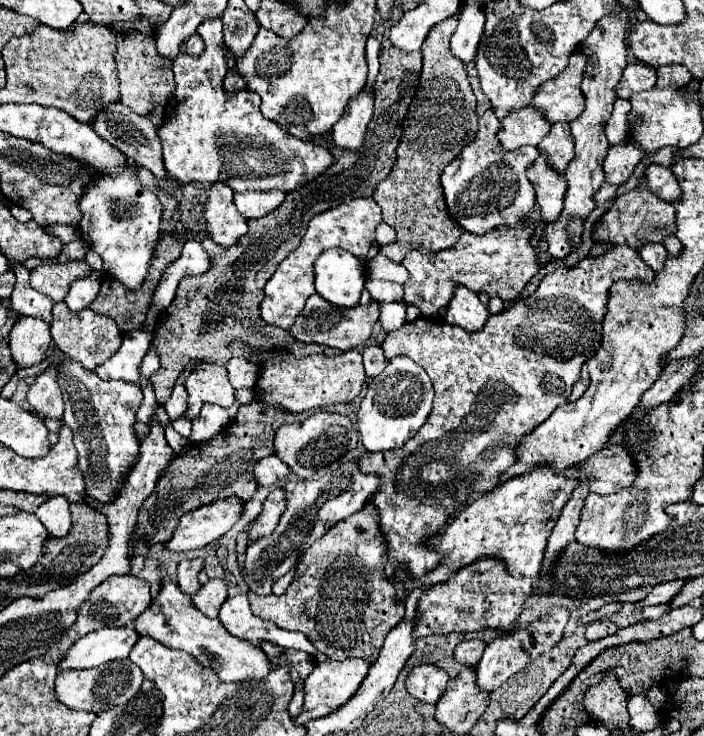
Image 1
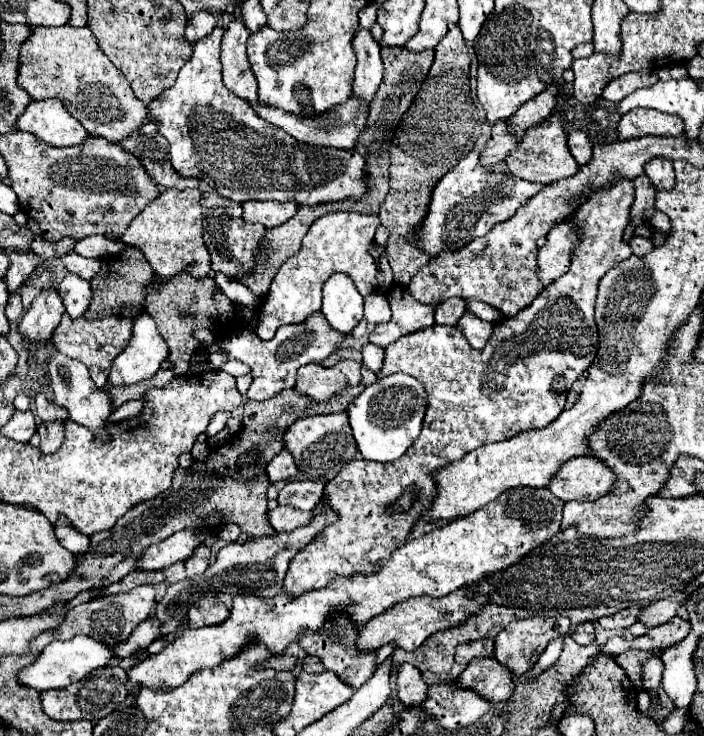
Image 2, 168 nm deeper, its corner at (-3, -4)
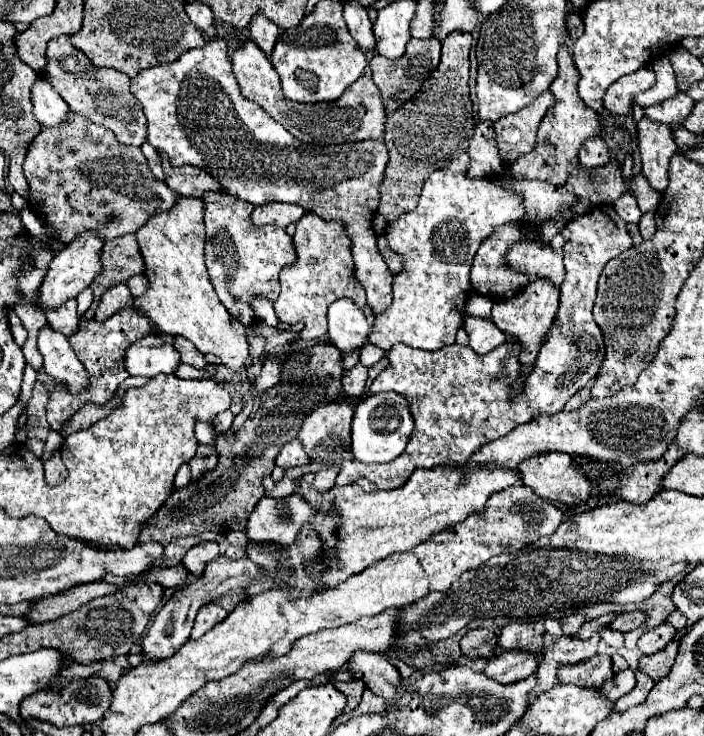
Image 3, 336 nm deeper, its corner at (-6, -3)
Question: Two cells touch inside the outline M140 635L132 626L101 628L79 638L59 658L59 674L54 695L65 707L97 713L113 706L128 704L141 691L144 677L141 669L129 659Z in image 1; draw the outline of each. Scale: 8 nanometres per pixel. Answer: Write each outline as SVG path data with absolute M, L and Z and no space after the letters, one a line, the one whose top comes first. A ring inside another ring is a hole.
M132 626L101 628L89 632L59 658L58 669L94 668L112 660L129 658L139 637Z
M129 658L112 660L94 668L59 670L54 682L54 695L65 707L97 715L113 706L128 704L141 691L143 680L143 672Z

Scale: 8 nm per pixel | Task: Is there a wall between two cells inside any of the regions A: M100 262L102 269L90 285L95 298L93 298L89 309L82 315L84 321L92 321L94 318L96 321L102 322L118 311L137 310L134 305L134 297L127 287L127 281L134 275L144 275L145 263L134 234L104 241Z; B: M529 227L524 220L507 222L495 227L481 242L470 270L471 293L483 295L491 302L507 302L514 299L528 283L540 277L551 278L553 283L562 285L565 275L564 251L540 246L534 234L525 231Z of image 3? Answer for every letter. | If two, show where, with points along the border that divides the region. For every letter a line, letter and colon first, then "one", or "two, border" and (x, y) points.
A: two, border (126, 284), (124, 282), (115, 284), (101, 297), (94, 310), (94, 318)
B: two, border (527, 232), (525, 239), (515, 243), (505, 258), (512, 267), (525, 271), (530, 281)

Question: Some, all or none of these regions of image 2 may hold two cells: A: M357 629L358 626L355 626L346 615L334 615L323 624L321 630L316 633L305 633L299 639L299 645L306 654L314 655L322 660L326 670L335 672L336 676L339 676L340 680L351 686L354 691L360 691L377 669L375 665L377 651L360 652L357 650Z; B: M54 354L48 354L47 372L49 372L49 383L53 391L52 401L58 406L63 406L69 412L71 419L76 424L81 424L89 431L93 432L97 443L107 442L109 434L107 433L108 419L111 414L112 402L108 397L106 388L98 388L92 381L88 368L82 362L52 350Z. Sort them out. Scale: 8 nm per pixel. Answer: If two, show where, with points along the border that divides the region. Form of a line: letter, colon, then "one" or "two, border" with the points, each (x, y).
A: one
B: one

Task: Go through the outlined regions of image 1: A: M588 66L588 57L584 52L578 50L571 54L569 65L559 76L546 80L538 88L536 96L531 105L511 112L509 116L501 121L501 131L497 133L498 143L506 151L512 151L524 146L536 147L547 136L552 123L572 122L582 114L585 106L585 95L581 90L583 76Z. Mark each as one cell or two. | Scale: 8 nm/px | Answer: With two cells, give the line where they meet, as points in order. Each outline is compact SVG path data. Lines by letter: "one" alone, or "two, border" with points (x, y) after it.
A: two, border (530, 106), (536, 107), (551, 123)

